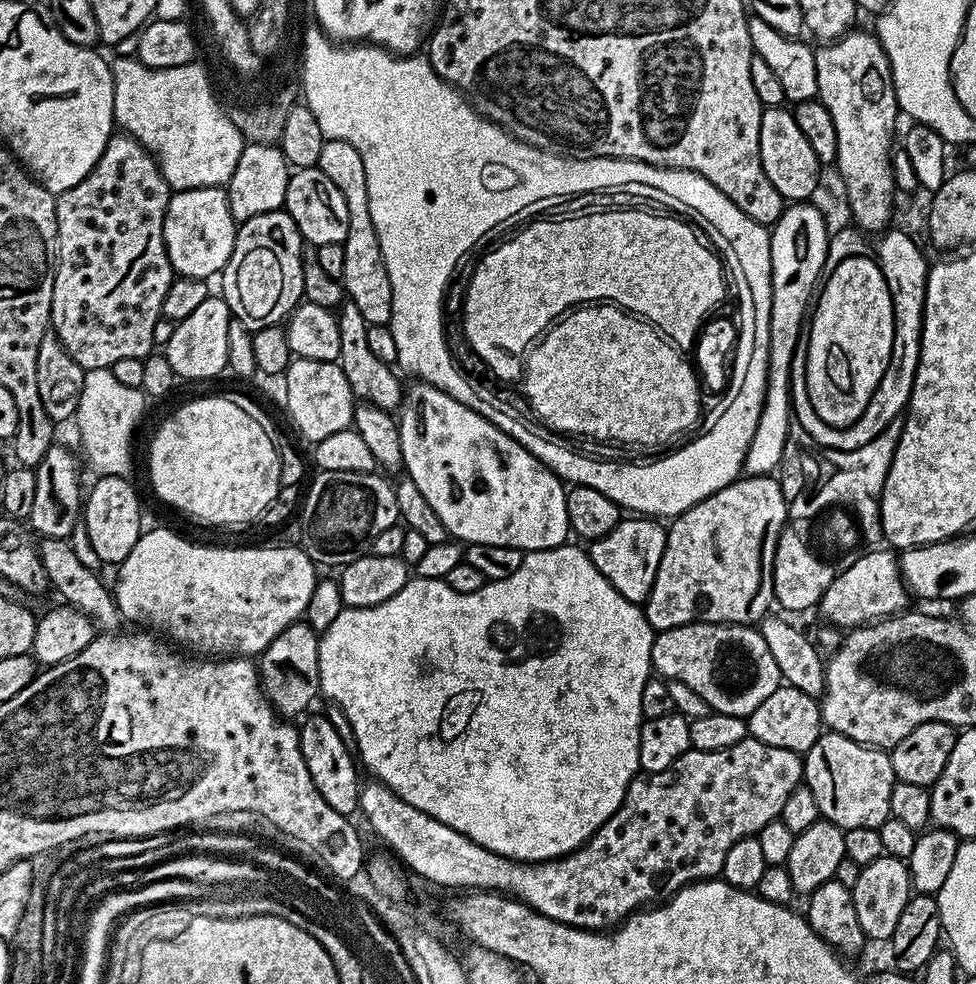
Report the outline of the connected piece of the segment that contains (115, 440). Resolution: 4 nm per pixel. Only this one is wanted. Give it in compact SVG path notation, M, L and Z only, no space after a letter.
M90 368L85 371L82 398L78 402L78 410L74 417L74 425L80 431L80 444L84 447L84 456L90 467L96 471L97 477L129 475L132 468L132 435L136 432L136 423L144 412L146 397L139 388L122 386L118 378L114 378L111 368Z

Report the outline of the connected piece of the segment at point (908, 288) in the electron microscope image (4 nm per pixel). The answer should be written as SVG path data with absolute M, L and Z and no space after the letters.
M845 226L837 229L830 237L827 248L826 262L820 272L820 280L828 280L830 274L850 256L866 256L876 261L880 273L884 276L886 286L890 290L892 299L892 317L894 318L894 338L892 349L886 370L862 414L853 424L845 428L830 426L818 418L813 403L810 402L807 382L807 359L809 330L815 307L820 301L820 291L816 289L810 294L809 308L803 315L804 325L799 334L798 349L791 366L791 382L789 384L792 393L792 407L794 420L797 425L804 428L810 438L822 447L830 447L834 450L849 452L866 446L866 442L874 442L882 430L890 426L890 422L901 419L902 413L907 409L908 399L914 386L914 374L918 370L918 358L920 357L920 339L922 338L922 322L924 321L924 295L926 294L926 282L928 281L929 261L926 262L921 250L918 248L917 239L895 228L887 229L873 246L871 239L865 238L860 230L854 226Z

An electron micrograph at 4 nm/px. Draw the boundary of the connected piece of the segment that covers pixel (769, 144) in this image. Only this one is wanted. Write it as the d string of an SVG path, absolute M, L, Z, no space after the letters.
M787 107L764 108L760 123L760 161L766 170L766 178L774 182L774 190L788 202L804 202L814 194L814 186L820 177L821 163L810 150L810 142L798 130L791 111Z

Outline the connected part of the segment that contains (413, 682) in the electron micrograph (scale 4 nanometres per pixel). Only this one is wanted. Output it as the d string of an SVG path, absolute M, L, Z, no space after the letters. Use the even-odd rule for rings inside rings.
M565 542L558 548L524 552L522 566L518 566L510 578L489 580L474 594L458 594L458 590L450 590L444 580L412 578L394 598L386 598L386 602L378 606L344 607L319 637L320 690L323 699L333 700L348 719L359 763L363 767L365 764L375 779L410 802L410 806L430 814L430 818L438 818L438 822L466 834L474 842L490 846L494 854L525 862L559 860L562 855L581 848L613 816L630 782L641 771L638 742L642 686L646 686L654 672L654 641L656 632L644 617L643 607L622 598L622 594L602 578L598 566L594 566L583 547L575 548L572 542ZM503 820L536 820L532 844L516 836L500 836Z

